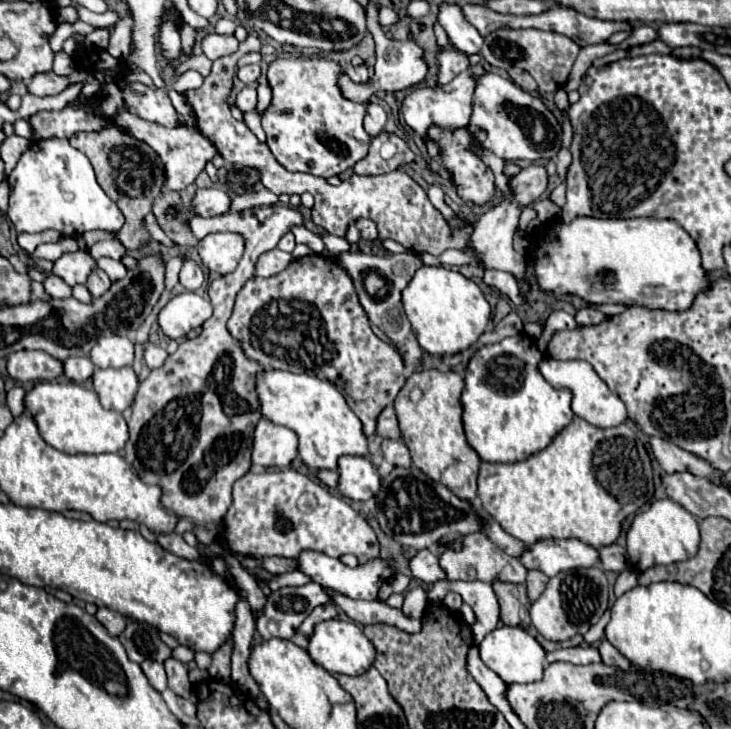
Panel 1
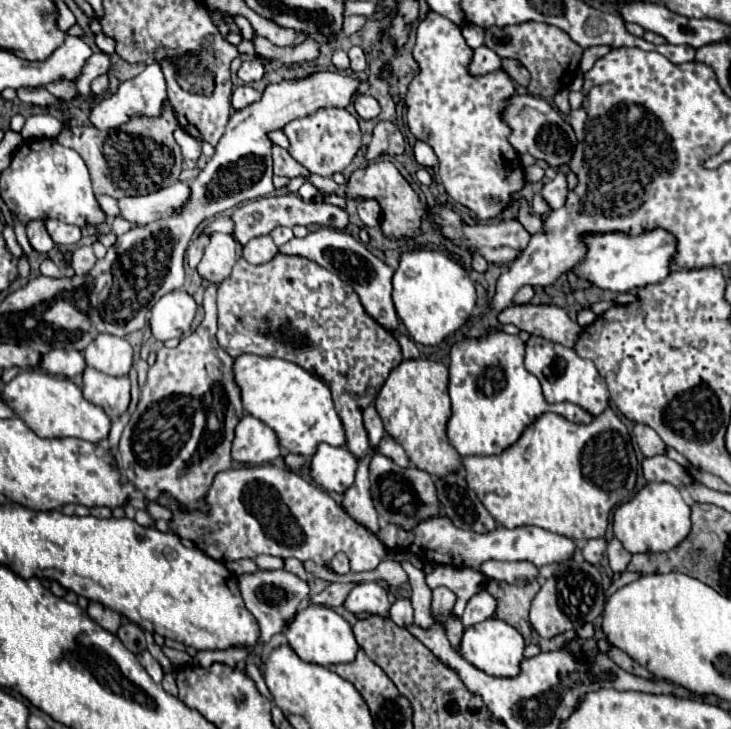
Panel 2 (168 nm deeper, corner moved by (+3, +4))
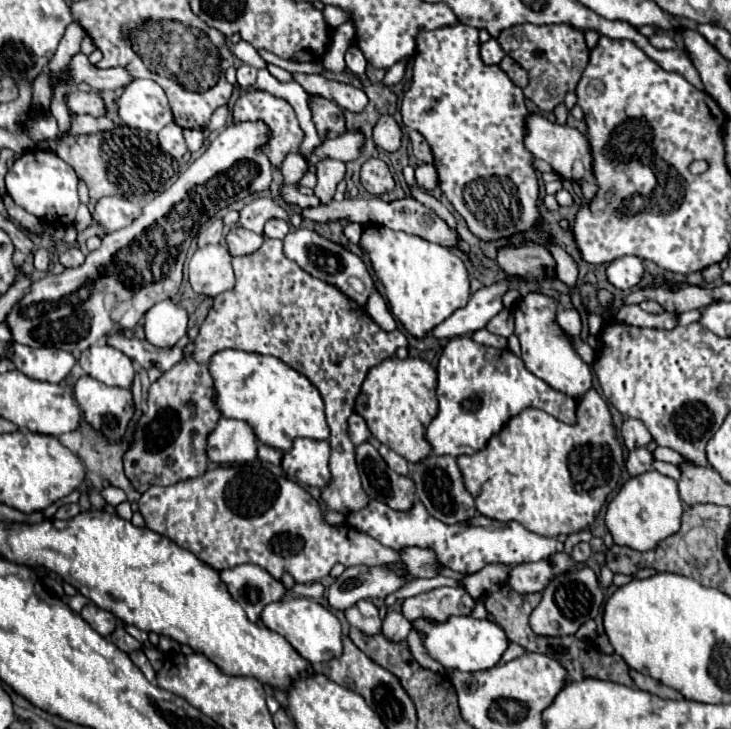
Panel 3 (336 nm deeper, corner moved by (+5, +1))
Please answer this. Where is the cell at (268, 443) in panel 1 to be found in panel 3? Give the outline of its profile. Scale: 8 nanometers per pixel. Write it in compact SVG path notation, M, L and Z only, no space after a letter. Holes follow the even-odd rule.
M220 417L206 439L206 455L212 463L248 463L256 459L258 441L250 425L238 419Z

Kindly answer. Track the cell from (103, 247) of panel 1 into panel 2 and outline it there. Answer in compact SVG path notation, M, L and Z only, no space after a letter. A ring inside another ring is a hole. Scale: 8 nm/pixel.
M92 244L80 246L72 252L72 268L76 270L78 276L88 274L94 264L96 264L96 256L94 256L94 250L92 250Z

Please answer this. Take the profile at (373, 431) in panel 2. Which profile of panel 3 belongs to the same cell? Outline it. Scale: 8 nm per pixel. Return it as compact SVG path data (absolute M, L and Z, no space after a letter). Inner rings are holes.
M352 413L348 417L348 437L350 437L350 441L354 445L360 445L360 443L364 443L364 441L370 439L370 431L368 431L364 419L358 413Z

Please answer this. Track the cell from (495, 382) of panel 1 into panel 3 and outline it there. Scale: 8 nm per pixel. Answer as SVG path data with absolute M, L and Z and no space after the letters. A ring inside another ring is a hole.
M454 337L444 347L436 371L438 413L424 433L434 455L458 457L480 451L512 415L528 407L544 409L564 423L574 423L576 419L576 401L534 377L510 349L484 347L470 337Z

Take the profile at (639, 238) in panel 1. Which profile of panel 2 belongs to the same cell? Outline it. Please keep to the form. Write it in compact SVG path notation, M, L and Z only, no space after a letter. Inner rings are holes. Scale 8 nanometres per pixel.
M664 228L648 230L638 236L624 232L588 232L582 236L582 242L586 246L586 256L572 268L572 272L598 288L612 292L630 292L634 284L636 288L642 288L644 276L658 276L660 280L654 282L662 282L670 274L672 258L676 256L676 238Z

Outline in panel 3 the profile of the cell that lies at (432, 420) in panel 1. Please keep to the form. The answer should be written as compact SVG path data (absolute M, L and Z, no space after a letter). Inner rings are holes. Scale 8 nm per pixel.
M390 357L372 367L362 383L362 391L356 397L354 411L364 417L372 437L390 447L410 463L418 463L428 457L432 447L424 441L428 423L438 411L436 401L436 371L430 363L418 357Z

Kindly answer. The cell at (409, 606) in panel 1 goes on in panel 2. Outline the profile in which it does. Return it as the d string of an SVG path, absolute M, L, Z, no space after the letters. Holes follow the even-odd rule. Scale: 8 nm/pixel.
M400 598L392 604L390 608L390 618L398 624L398 626L410 626L412 618L414 618L414 608L412 602L408 598Z

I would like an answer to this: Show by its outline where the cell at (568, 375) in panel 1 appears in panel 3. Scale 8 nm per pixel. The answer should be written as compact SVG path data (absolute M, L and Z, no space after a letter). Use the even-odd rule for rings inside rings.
M528 293L514 307L514 319L518 321L514 335L520 339L522 359L526 363L526 369L532 371L542 381L546 381L552 389L562 391L580 401L584 393L592 387L592 373L590 367L582 361L582 357L576 353L570 337L558 325L556 311L558 311L558 301L554 297L544 293Z

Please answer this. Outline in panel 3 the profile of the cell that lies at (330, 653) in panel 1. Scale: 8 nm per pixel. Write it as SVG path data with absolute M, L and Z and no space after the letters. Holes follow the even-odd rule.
M306 597L288 599L266 605L262 609L262 623L280 633L304 659L308 659L312 665L318 665L322 661L328 661L332 657L338 657L342 653L342 627L340 621L320 603L308 601Z

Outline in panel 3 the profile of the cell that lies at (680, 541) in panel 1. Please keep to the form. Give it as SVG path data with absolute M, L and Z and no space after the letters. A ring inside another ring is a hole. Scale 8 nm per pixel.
M656 469L642 475L630 477L618 491L618 495L608 503L606 527L614 537L614 543L632 547L636 551L650 551L662 539L674 535L680 529L682 499L678 495L678 483Z

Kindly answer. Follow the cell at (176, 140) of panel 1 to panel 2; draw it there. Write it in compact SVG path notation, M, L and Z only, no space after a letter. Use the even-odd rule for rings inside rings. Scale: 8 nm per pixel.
M38 86L38 88L20 88L18 98L26 104L36 104L36 106L60 106L62 104L60 98L56 98L54 94L50 94L42 86Z

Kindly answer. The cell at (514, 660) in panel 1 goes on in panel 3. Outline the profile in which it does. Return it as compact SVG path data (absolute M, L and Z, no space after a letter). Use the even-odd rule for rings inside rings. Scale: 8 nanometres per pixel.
M420 617L418 621L412 621L412 627L422 635L428 655L446 669L458 669L458 671L490 669L500 661L502 653L508 647L508 639L504 631L490 619L480 621L474 617L448 617L448 621L440 623Z

